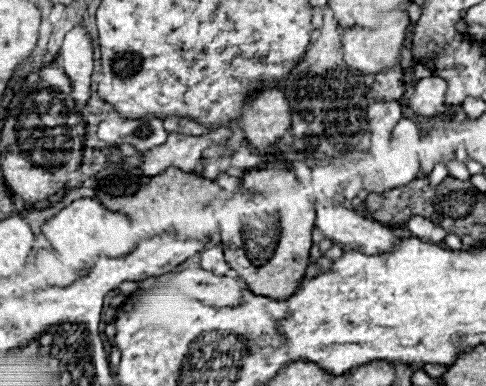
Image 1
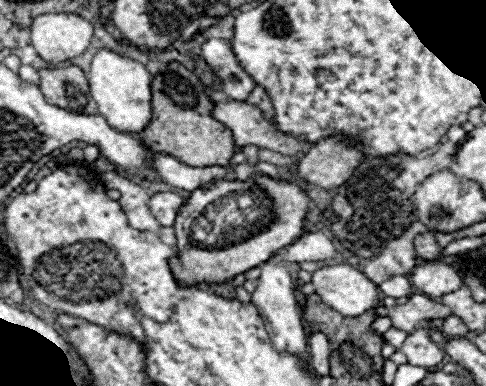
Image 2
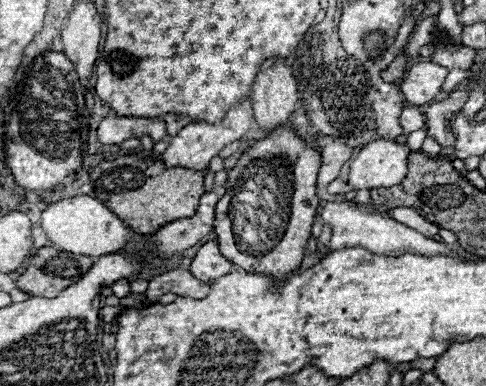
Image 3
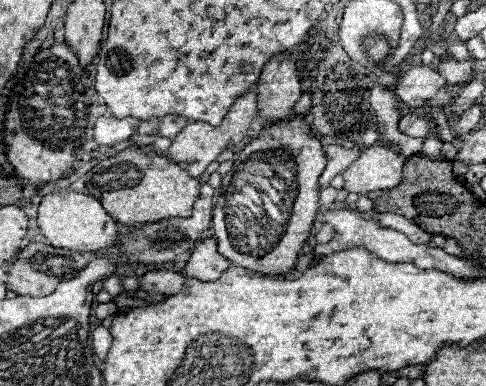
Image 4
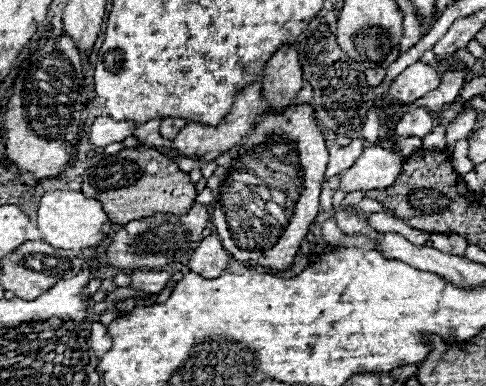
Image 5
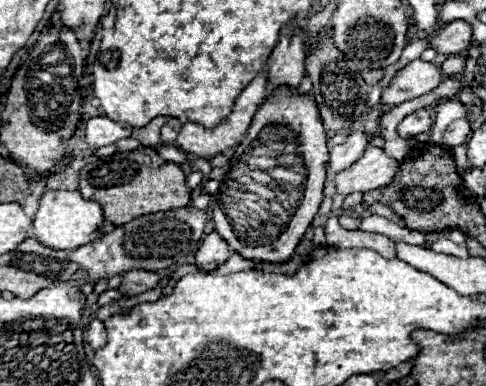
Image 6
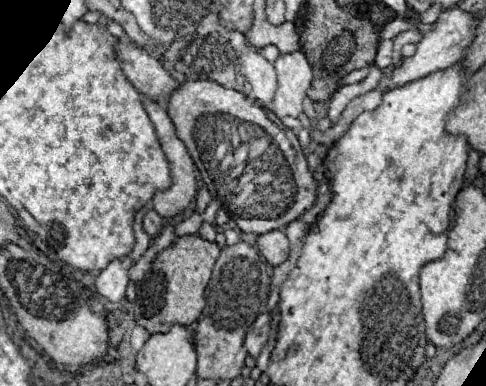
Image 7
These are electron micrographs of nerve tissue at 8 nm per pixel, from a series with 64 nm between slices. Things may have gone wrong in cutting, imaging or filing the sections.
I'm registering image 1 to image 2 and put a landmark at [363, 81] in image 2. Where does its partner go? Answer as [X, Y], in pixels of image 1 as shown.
[222, 32]

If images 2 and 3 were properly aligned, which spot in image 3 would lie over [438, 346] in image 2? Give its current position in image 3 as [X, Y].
[483, 122]

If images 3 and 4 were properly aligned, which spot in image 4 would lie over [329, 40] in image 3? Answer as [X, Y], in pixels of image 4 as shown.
[332, 45]

